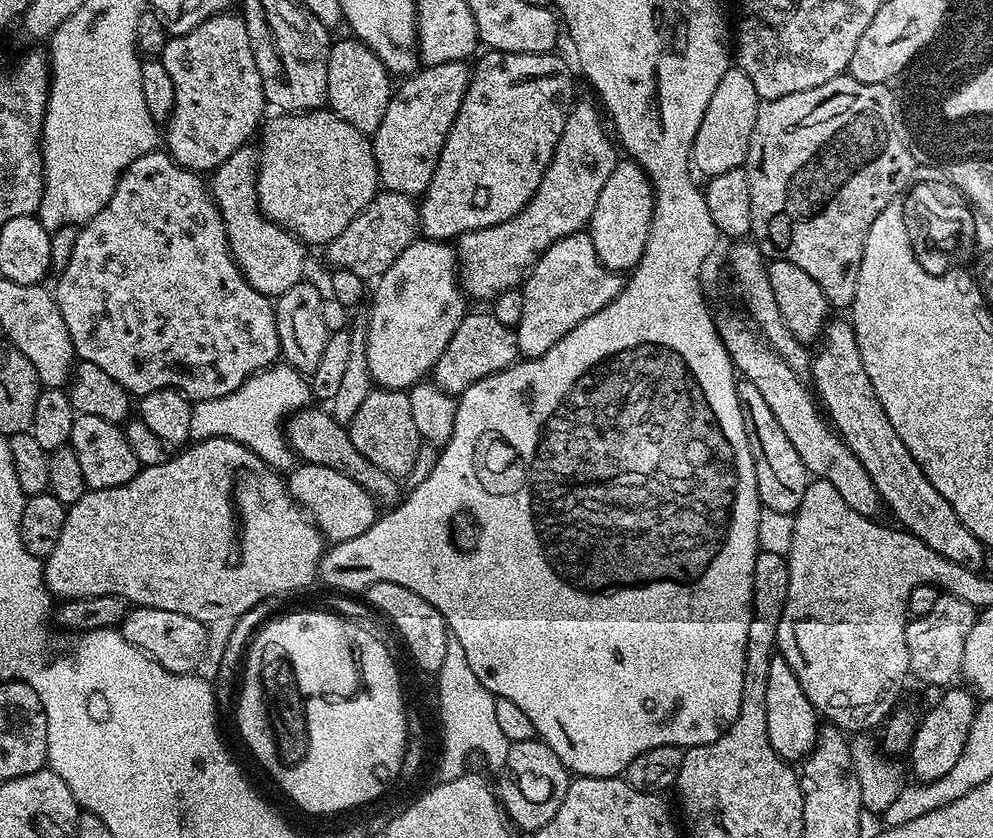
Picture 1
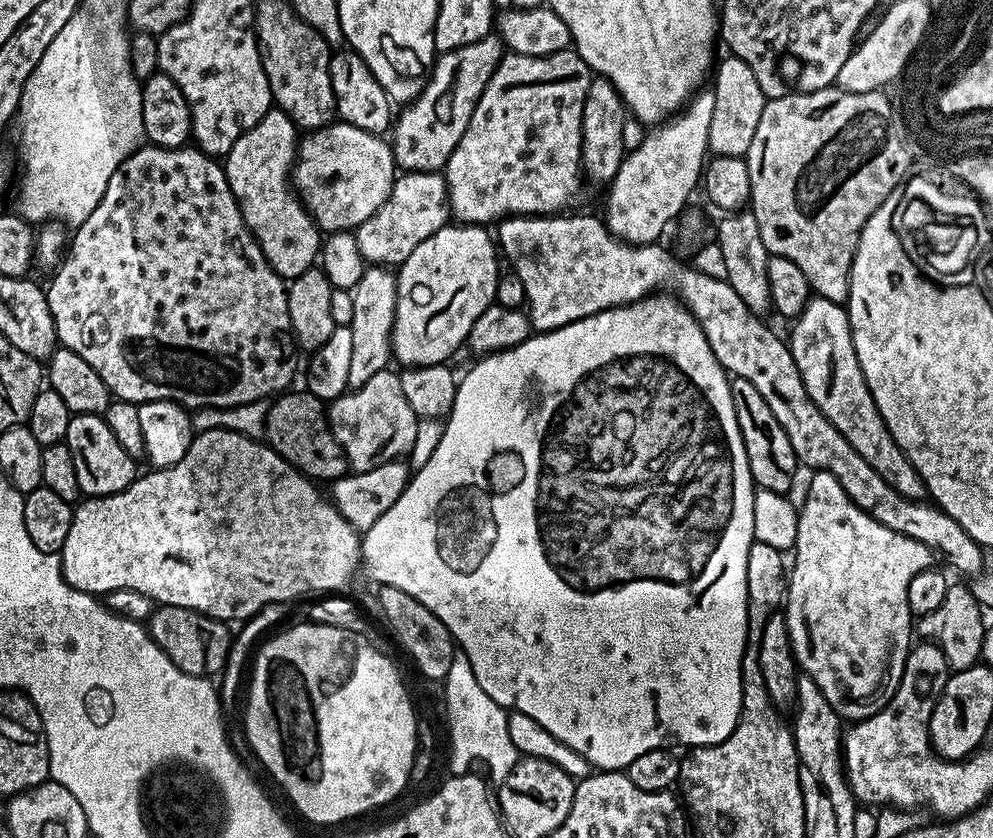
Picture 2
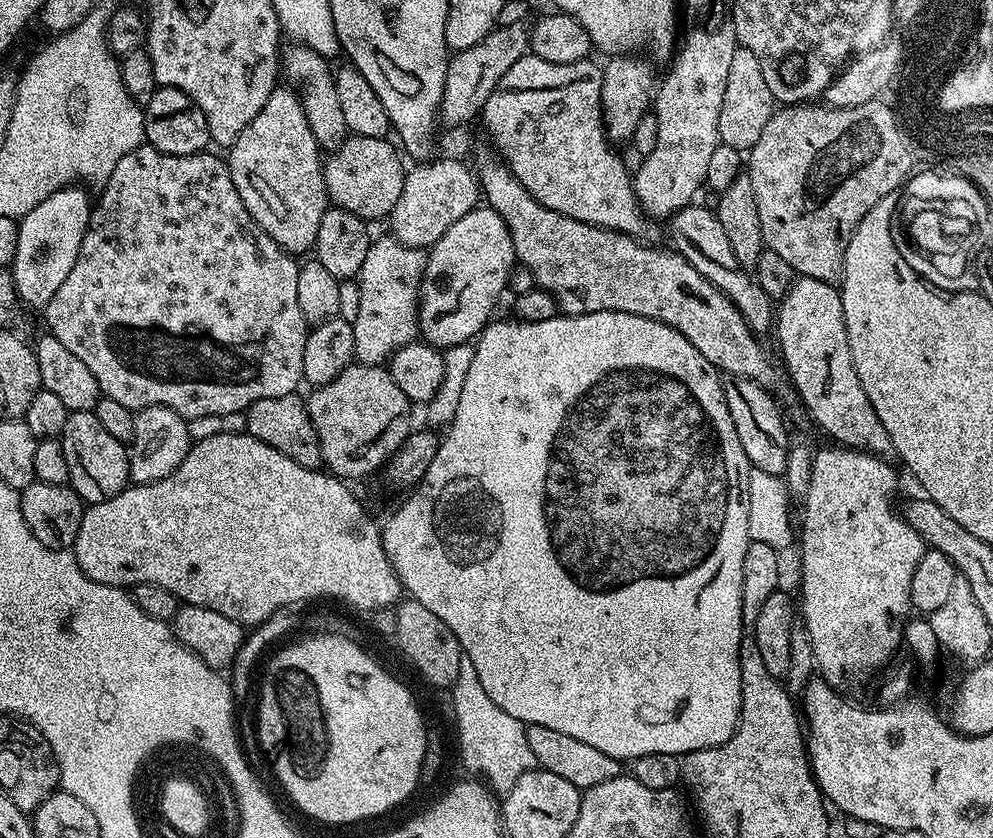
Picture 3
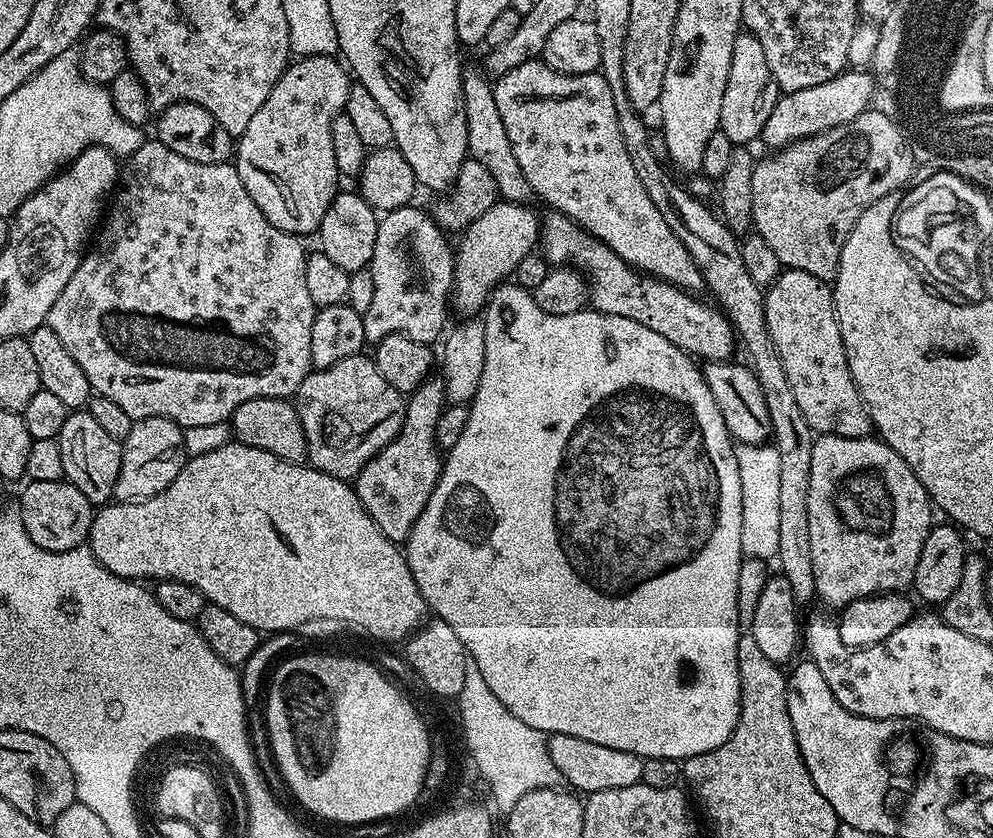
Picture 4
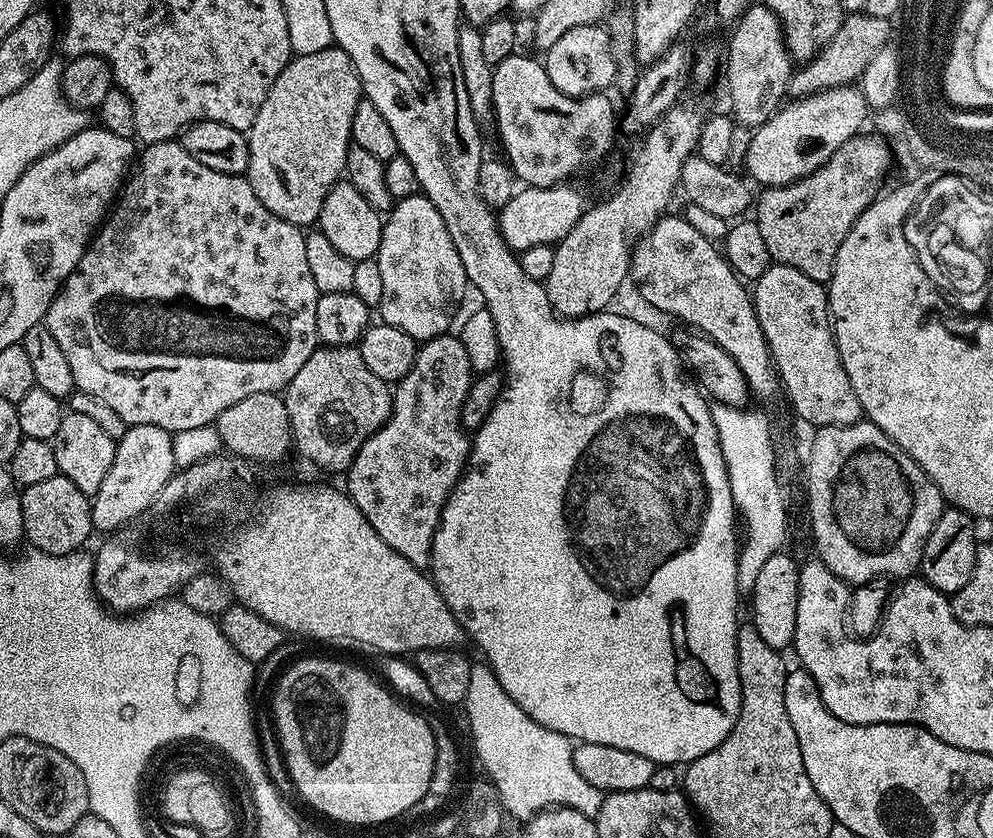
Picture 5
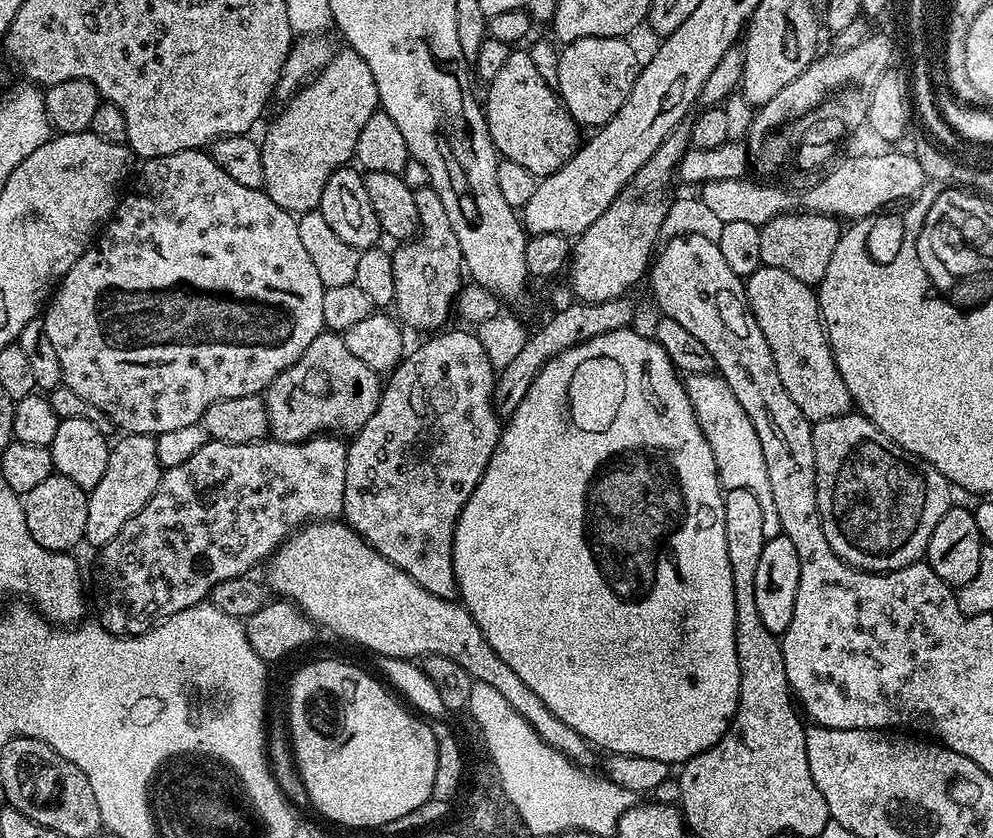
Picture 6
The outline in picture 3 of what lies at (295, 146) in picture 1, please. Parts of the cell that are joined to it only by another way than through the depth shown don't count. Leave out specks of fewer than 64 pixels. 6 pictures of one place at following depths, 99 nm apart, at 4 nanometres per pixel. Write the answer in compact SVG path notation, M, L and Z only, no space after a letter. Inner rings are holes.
M349 135L342 146L338 146L336 151L331 153L323 161L324 165L324 185L328 191L329 201L335 207L342 210L350 210L350 214L361 216L366 222L380 220L391 217L394 206L398 198L402 195L402 186L406 175L406 164L400 161L401 153L397 145L391 144L391 139L379 136L378 138L366 138L365 136Z

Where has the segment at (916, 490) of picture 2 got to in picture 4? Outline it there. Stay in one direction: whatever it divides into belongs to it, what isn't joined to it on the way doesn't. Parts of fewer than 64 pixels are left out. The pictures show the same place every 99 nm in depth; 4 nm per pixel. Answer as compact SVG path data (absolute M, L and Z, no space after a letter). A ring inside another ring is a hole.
M790 268L781 271L779 278L768 285L764 293L764 305L766 306L766 326L770 330L770 338L774 338L778 358L782 358L782 367L785 368L786 378L790 381L790 391L794 393L794 398L798 401L806 422L810 422L813 433L846 438L872 436L874 432L872 419L864 400L860 397L858 386L850 374L846 346L842 342L836 317L834 292L829 281L814 278L814 274L806 274L806 270Z

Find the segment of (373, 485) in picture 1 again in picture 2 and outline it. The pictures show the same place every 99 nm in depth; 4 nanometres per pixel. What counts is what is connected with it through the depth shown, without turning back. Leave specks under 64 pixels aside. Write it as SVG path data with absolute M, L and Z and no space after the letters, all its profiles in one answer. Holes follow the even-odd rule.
M285 391L277 395L268 404L268 413L264 416L263 439L286 462L303 472L313 481L331 482L339 476L349 475L348 459L344 457L342 446L328 428L325 401L320 400L313 392Z

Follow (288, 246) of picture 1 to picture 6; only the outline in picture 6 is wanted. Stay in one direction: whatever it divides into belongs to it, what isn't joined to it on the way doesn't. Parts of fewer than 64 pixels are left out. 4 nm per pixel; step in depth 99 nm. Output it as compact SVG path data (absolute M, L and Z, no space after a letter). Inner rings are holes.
M344 46L333 55L332 60L321 70L317 76L313 76L304 87L299 88L291 100L283 105L284 108L276 116L276 121L268 128L264 140L260 144L260 153L262 154L262 174L264 175L263 189L268 193L268 197L278 206L282 206L282 210L293 214L303 214L305 212L315 212L320 207L320 199L322 198L322 190L326 186L326 182L330 178L332 172L337 172L340 168L345 167L355 157L356 143L358 142L358 134L362 134L362 126L366 126L370 114L374 114L380 108L380 99L378 98L378 88L374 82L374 76L370 74L370 66L366 66L366 58L362 58L362 54L358 54L350 47Z

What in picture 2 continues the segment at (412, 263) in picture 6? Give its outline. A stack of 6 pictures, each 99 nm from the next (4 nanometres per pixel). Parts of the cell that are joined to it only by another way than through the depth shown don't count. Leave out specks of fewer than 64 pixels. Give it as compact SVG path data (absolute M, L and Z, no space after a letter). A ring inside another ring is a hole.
M384 266L365 267L358 286L351 289L354 298L354 318L347 328L351 335L351 361L349 389L362 386L374 374L385 371L393 359L392 327L394 326L394 306L396 305L396 272Z

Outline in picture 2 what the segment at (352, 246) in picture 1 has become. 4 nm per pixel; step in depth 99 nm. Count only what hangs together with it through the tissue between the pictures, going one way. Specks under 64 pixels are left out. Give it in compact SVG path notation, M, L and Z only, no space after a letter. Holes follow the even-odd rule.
M404 172L397 175L390 194L366 222L356 229L356 249L364 261L372 266L399 266L410 253L449 223L448 187L440 172Z

